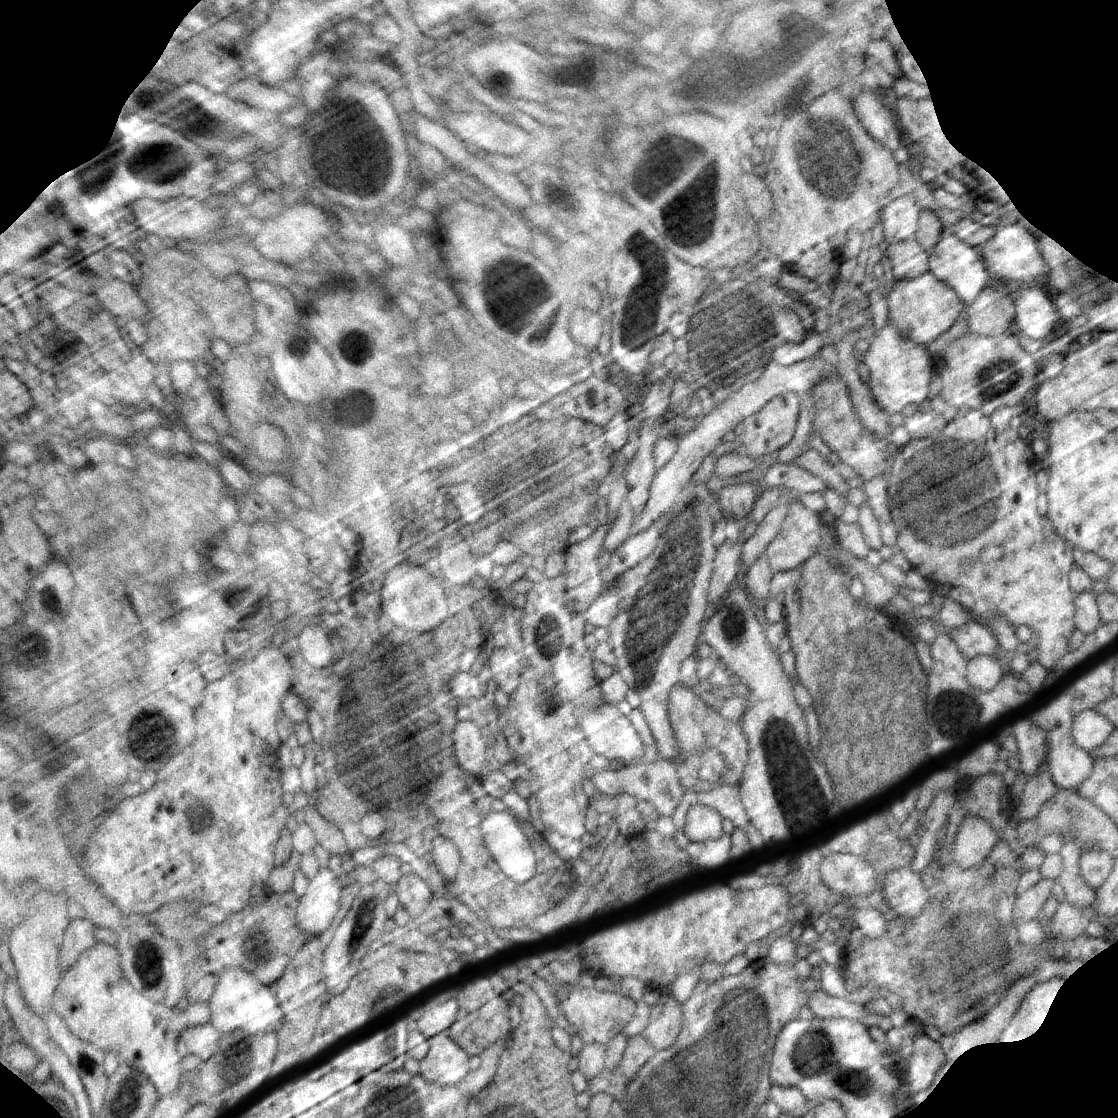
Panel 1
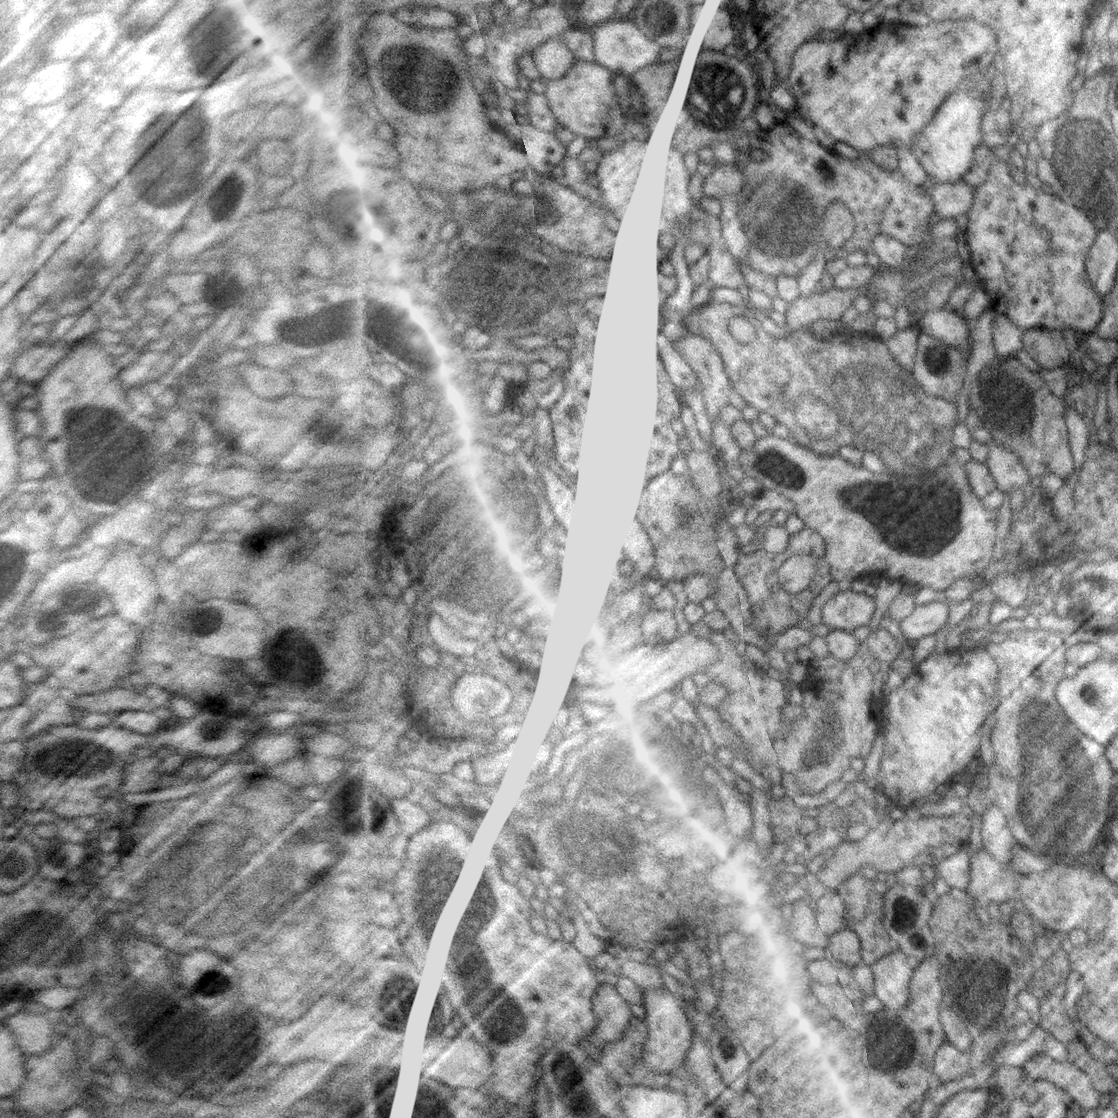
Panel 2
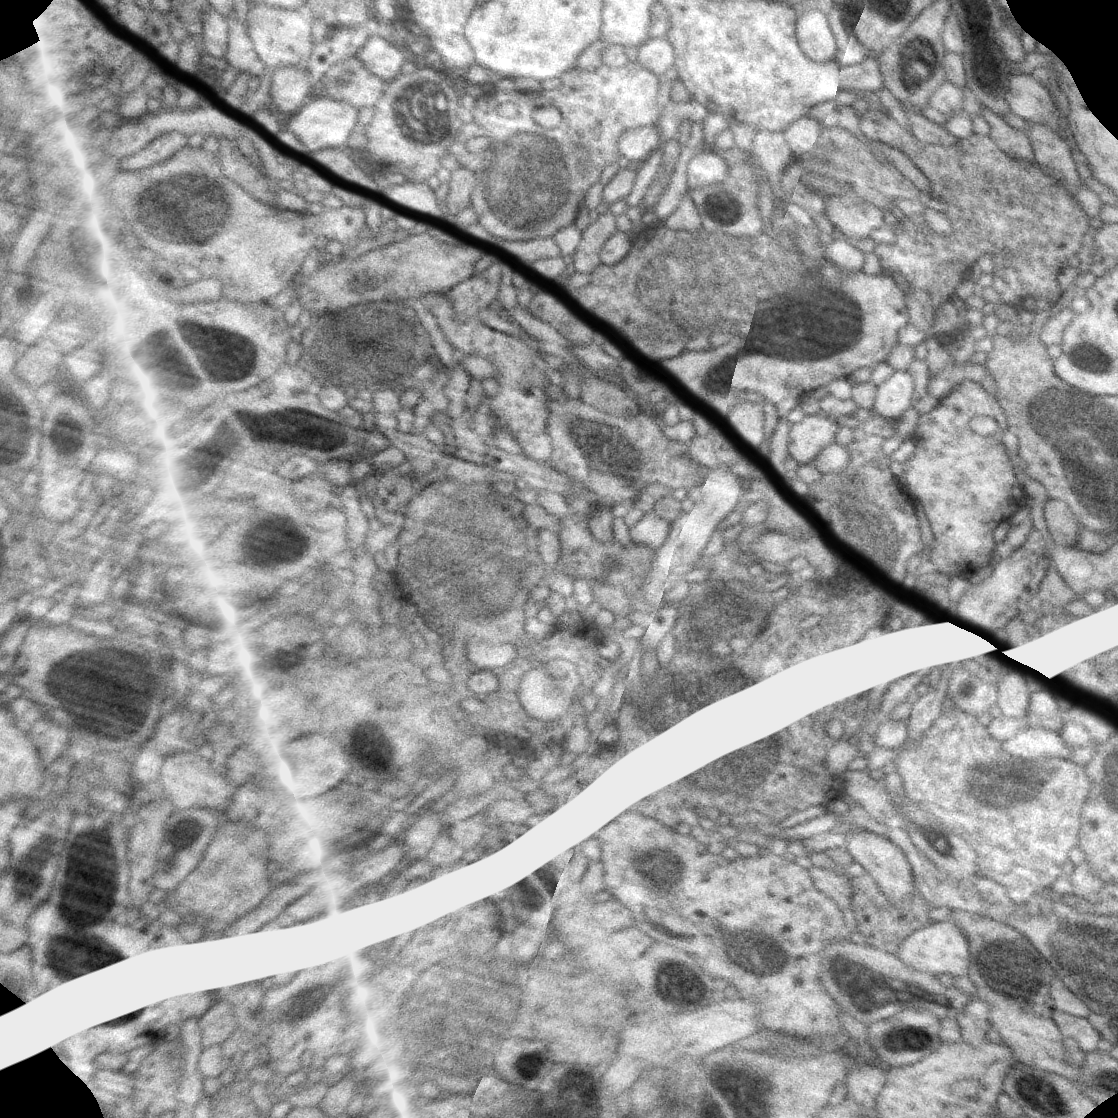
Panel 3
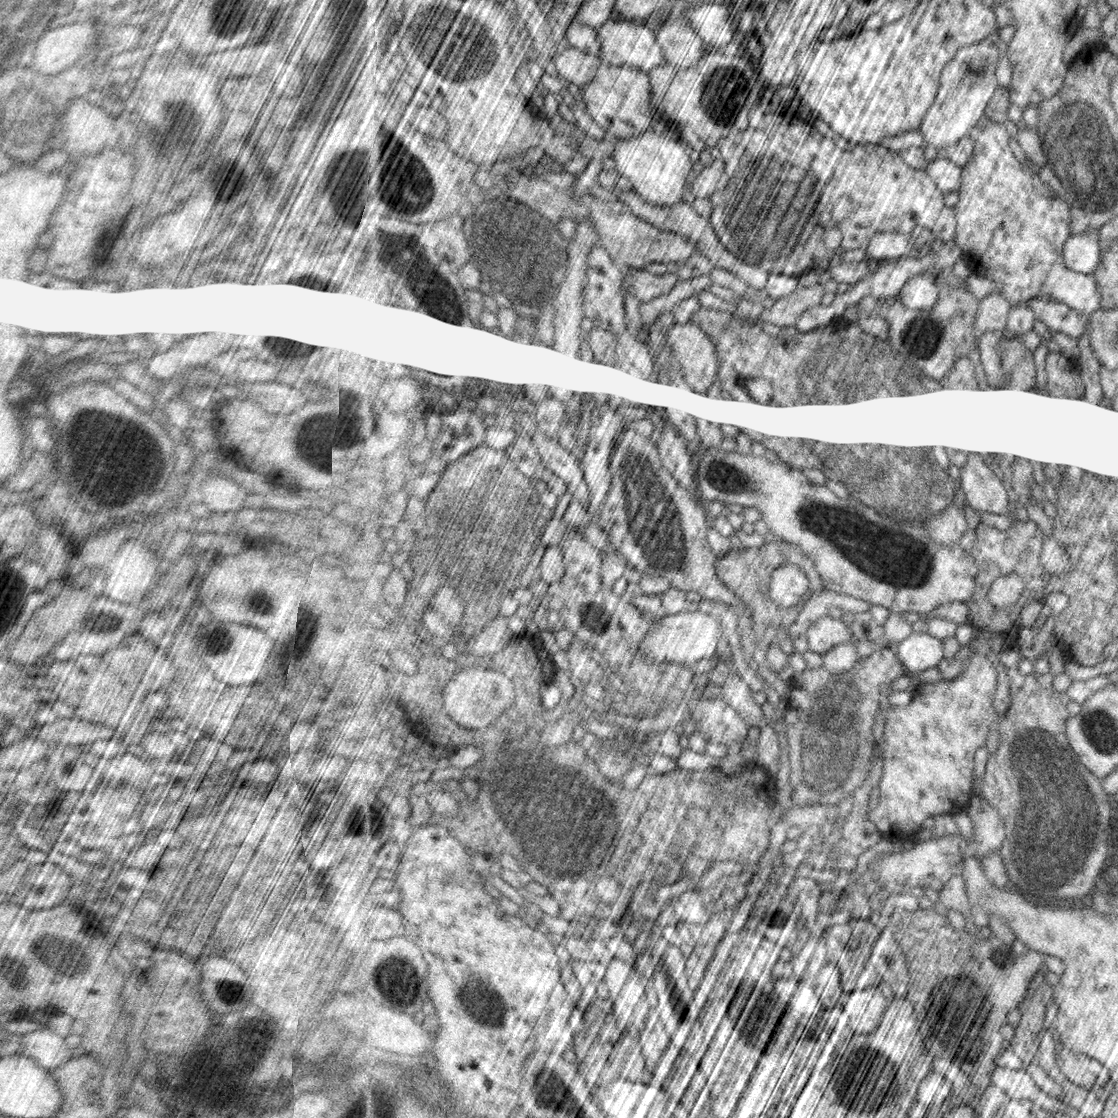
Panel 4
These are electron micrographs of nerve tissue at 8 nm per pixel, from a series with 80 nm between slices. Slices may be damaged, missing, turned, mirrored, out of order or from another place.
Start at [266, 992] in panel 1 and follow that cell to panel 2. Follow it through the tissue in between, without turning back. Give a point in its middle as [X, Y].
[663, 1112]

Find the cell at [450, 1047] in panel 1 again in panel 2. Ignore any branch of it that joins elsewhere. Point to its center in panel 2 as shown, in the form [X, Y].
[893, 976]

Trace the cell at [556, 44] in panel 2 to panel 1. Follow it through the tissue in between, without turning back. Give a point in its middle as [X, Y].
[908, 261]

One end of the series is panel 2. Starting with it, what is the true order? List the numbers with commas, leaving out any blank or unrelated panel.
2, 3, 4, 1

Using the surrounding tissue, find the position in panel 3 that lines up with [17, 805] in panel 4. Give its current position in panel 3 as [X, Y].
[238, 1076]

